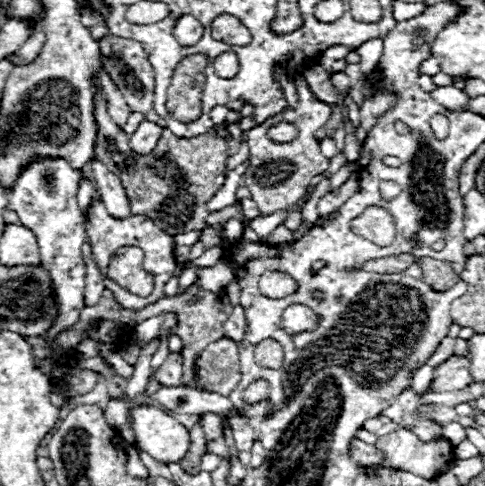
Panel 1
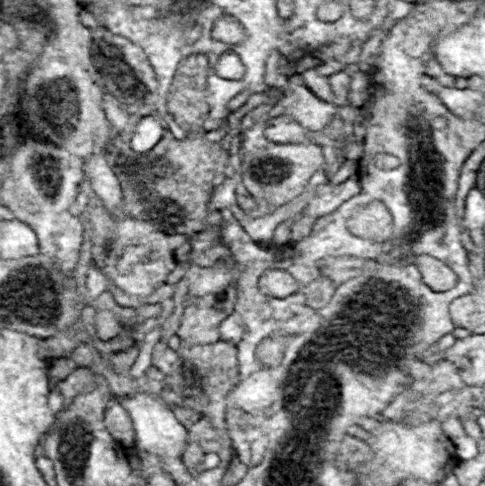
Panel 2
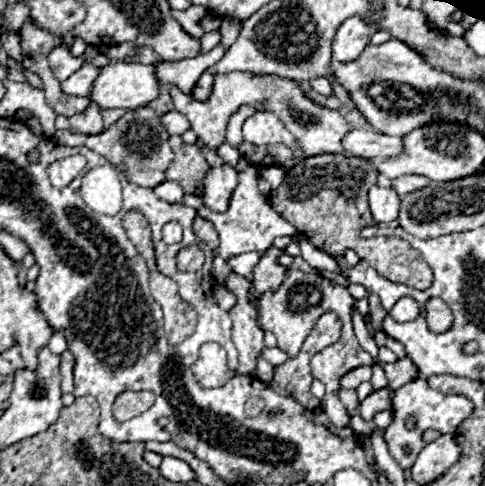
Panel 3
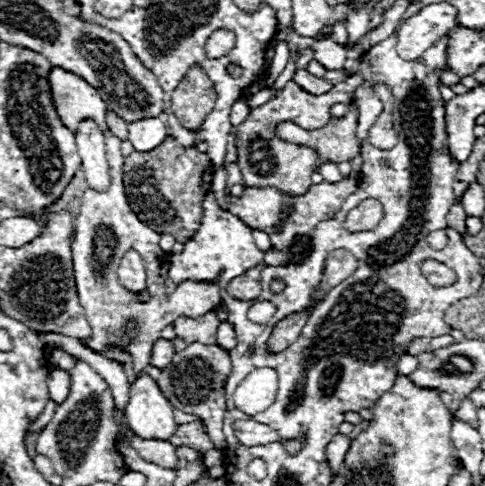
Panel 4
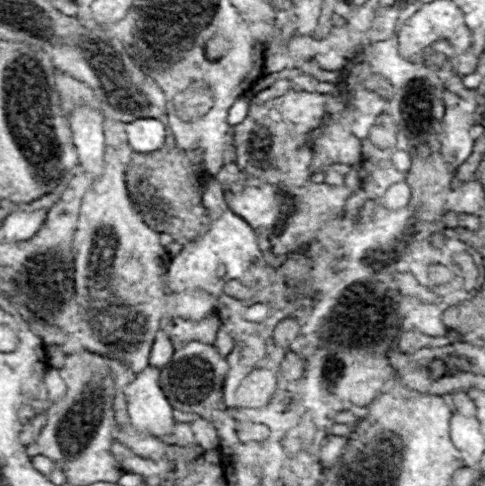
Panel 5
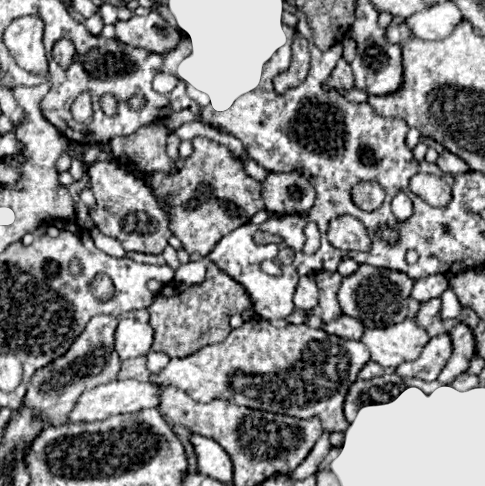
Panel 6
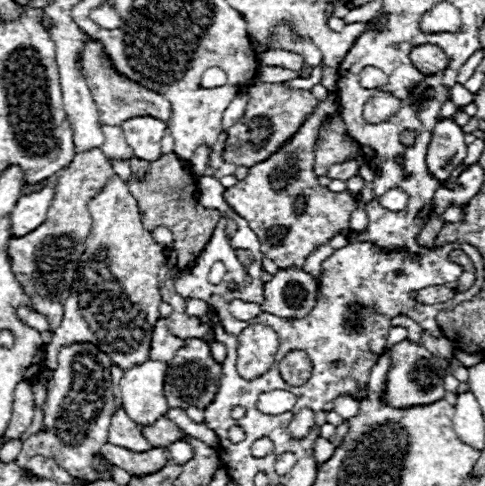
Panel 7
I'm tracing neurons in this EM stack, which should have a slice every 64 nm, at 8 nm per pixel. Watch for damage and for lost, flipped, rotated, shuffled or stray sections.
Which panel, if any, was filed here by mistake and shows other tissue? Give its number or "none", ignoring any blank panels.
none

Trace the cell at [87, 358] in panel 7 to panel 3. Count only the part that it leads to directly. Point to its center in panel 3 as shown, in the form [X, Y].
[119, 9]

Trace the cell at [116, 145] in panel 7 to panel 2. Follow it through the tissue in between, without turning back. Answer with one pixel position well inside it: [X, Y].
[114, 110]

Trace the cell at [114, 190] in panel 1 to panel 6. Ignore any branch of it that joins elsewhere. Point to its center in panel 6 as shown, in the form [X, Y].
[116, 396]

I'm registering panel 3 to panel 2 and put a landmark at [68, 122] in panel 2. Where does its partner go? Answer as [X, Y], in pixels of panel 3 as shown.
[427, 138]

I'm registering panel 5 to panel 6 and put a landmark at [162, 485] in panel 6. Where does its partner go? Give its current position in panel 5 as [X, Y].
[0, 169]

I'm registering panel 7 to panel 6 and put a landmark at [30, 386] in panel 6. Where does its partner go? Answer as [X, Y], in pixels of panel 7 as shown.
[94, 34]

